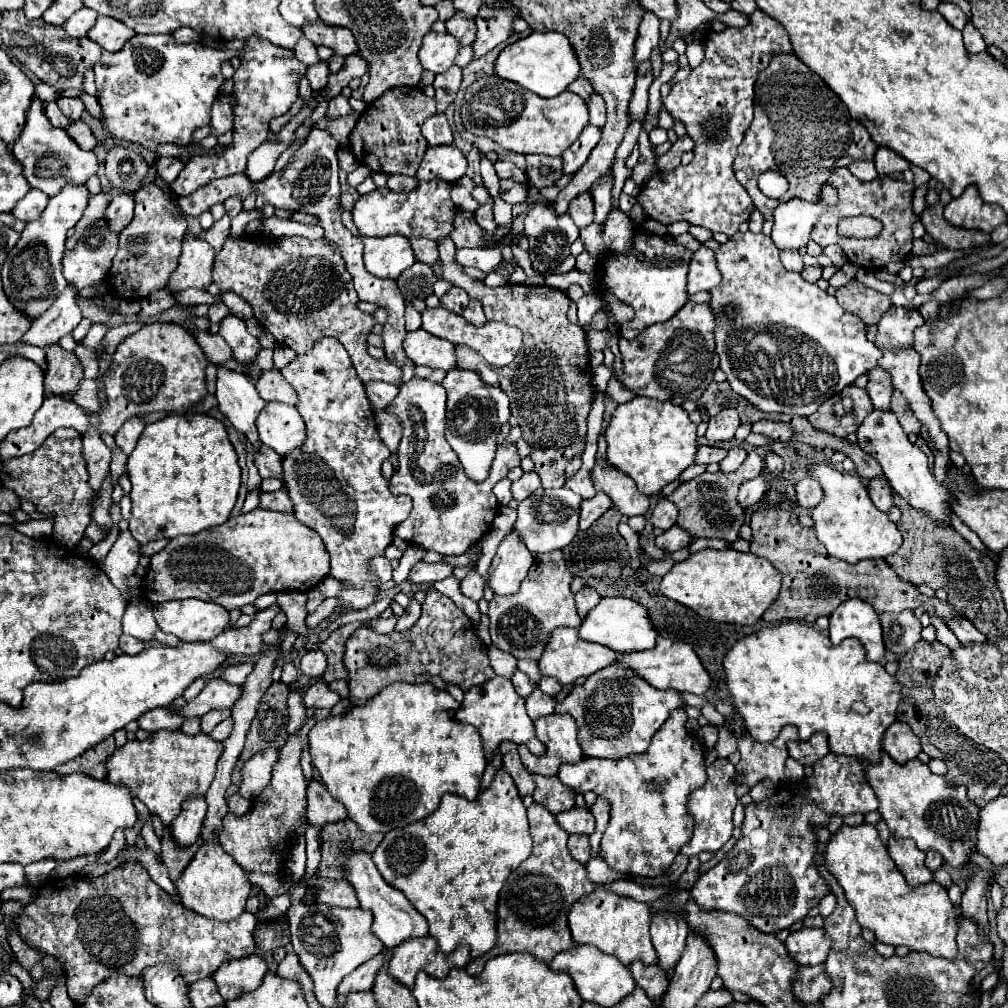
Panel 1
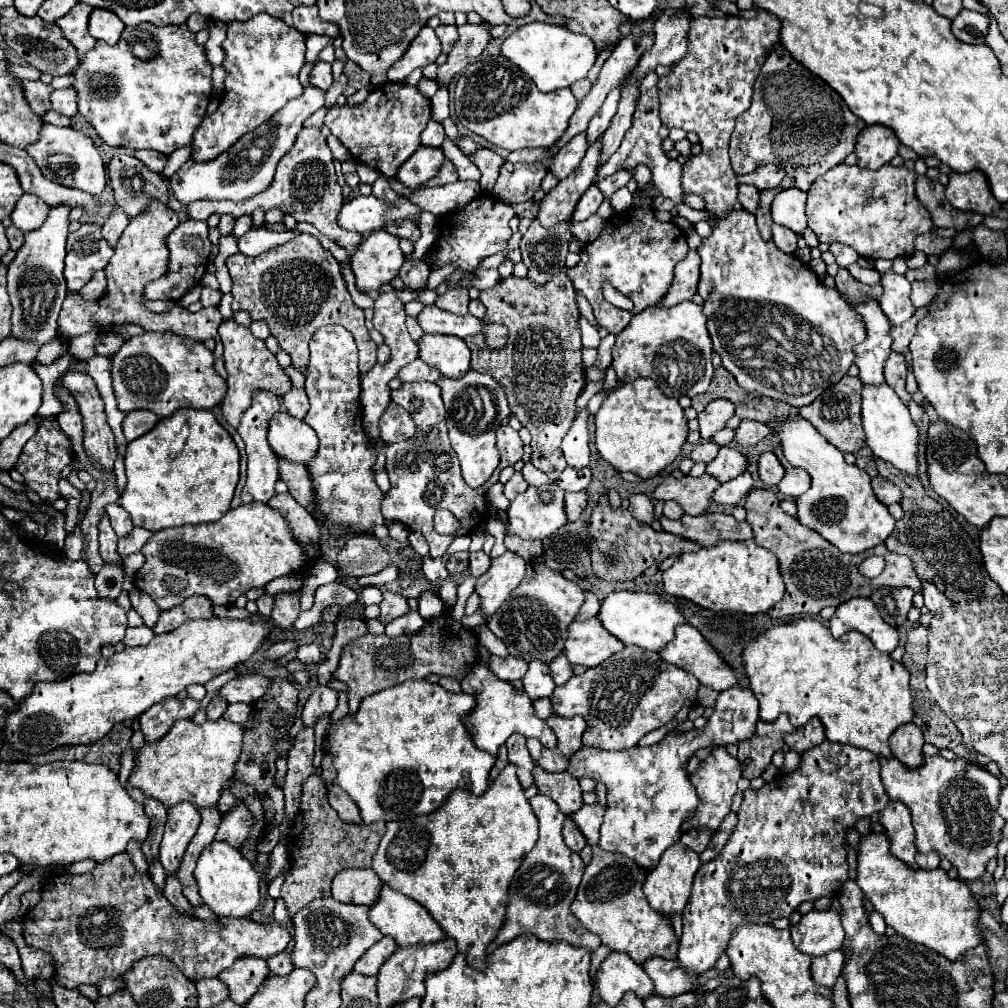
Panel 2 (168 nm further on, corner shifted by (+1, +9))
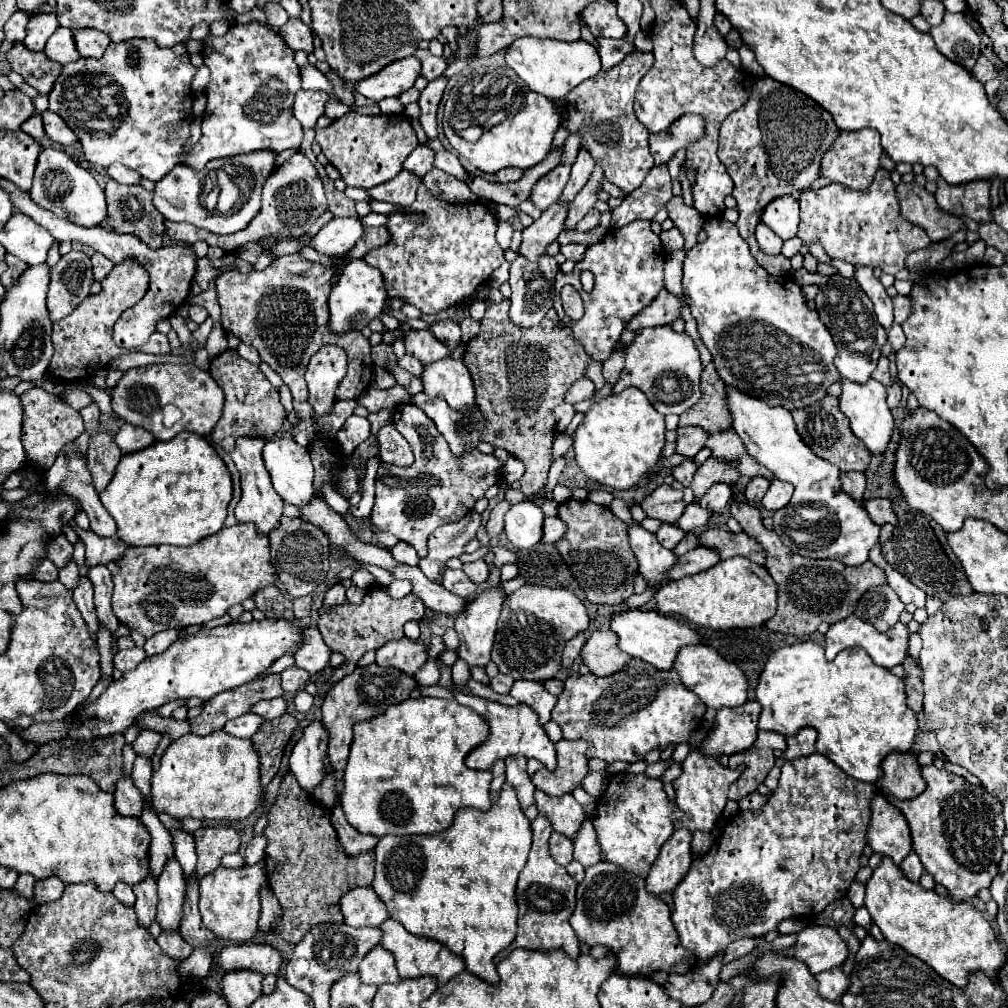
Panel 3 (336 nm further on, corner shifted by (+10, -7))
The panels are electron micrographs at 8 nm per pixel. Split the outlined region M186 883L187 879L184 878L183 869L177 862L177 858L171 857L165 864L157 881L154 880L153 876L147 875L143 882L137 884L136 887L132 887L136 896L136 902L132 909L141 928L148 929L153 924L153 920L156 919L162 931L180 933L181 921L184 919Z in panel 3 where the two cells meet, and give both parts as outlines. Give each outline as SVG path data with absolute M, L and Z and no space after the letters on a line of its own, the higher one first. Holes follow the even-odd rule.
M169 858L156 882L158 887L156 921L162 931L180 933L181 921L184 919L187 879L184 878L183 869L177 858Z
M147 875L145 880L137 884L136 887L132 887L132 890L136 896L136 902L132 909L141 928L148 929L153 924L153 920L156 919L158 904L157 882L153 876Z

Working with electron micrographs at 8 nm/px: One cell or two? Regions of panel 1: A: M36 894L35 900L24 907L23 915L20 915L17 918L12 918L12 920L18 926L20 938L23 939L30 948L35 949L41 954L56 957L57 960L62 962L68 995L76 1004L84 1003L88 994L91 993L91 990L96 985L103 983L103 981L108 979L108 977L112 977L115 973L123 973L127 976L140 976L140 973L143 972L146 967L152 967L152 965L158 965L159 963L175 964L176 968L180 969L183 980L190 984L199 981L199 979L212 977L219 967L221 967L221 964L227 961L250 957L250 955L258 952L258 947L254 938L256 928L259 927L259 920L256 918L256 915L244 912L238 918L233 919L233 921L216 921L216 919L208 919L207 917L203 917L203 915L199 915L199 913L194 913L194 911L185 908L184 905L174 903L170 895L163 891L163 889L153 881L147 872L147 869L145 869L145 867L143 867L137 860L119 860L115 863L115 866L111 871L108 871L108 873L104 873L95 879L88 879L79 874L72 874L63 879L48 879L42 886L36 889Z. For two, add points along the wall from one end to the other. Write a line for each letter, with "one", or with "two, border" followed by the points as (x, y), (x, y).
A: one

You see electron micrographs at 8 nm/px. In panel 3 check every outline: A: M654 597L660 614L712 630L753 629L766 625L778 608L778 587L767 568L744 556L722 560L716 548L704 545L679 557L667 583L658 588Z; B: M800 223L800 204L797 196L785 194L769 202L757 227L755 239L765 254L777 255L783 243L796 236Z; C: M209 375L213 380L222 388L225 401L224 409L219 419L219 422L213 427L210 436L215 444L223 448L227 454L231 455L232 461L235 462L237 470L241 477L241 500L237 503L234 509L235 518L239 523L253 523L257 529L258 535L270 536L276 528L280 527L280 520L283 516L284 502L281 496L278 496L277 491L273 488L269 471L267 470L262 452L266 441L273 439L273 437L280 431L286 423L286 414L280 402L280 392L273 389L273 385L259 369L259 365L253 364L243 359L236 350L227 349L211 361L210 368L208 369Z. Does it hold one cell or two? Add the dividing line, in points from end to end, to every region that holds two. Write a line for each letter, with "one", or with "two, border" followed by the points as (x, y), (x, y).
A: two, border (722, 560), (698, 573), (669, 579)
B: two, border (760, 221), (763, 221), (784, 240)
C: two, border (266, 440), (242, 436), (235, 442), (235, 446), (230, 454)

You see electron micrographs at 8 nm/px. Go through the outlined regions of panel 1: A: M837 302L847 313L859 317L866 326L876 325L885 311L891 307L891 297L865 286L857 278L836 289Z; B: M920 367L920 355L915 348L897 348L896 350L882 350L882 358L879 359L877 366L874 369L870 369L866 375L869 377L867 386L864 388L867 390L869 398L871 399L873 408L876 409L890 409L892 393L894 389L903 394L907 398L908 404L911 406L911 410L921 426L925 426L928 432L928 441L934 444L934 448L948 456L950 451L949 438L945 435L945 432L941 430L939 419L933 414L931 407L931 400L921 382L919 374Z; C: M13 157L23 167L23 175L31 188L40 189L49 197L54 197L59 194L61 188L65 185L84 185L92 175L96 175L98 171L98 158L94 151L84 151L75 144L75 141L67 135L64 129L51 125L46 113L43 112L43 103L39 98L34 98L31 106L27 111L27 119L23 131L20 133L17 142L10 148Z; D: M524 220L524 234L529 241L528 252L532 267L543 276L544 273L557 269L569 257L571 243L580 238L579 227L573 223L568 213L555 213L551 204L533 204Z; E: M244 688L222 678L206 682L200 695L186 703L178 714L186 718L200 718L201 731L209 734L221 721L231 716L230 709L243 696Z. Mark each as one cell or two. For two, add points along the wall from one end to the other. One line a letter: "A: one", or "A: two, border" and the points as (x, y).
A: one
B: two, border (878, 364), (890, 374), (891, 384), (894, 388)
C: one
D: one
E: two, border (229, 710), (227, 708), (214, 709), (200, 718)

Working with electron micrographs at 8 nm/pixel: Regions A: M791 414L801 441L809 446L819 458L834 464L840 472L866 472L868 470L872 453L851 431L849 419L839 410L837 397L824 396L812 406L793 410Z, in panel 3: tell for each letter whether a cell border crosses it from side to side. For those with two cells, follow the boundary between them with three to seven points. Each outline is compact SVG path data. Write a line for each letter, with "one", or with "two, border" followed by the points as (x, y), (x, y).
A: one

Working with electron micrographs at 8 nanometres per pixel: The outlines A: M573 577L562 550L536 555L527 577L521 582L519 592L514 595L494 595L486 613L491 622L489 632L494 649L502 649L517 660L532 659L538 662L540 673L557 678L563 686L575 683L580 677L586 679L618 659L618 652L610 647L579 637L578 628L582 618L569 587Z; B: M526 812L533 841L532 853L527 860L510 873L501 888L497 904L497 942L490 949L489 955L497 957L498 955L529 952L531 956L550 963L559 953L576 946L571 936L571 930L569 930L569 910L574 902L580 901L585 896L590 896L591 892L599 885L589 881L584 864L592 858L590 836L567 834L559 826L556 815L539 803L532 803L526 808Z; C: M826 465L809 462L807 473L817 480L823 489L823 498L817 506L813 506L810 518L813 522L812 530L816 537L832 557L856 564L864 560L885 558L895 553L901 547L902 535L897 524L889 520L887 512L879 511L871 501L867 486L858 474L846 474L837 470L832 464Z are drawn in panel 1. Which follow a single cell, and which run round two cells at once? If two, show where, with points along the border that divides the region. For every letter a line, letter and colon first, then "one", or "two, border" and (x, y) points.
A: two, border (577, 628), (558, 626), (548, 638), (538, 662)
B: two, border (569, 834), (566, 843), (568, 852), (583, 864)
C: one

